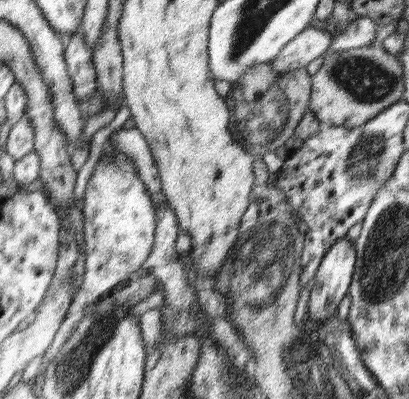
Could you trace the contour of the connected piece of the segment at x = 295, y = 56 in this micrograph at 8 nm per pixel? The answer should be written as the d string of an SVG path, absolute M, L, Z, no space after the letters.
M317 23L311 24L277 53L271 61L273 74L279 76L285 74L285 71L305 68L309 62L326 54L332 39Z

